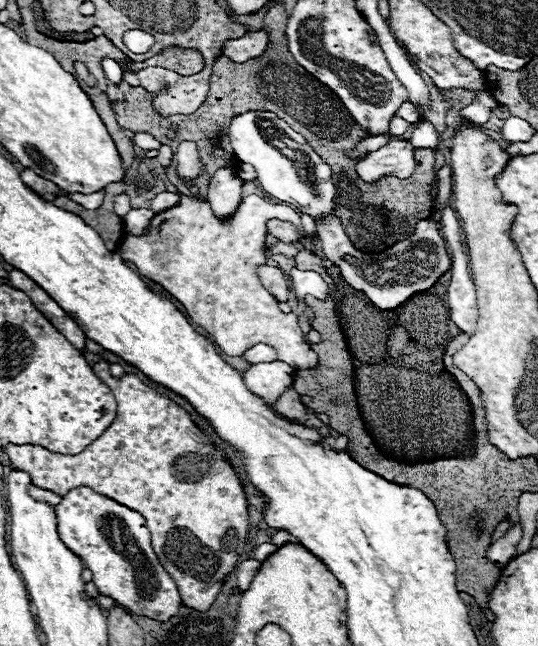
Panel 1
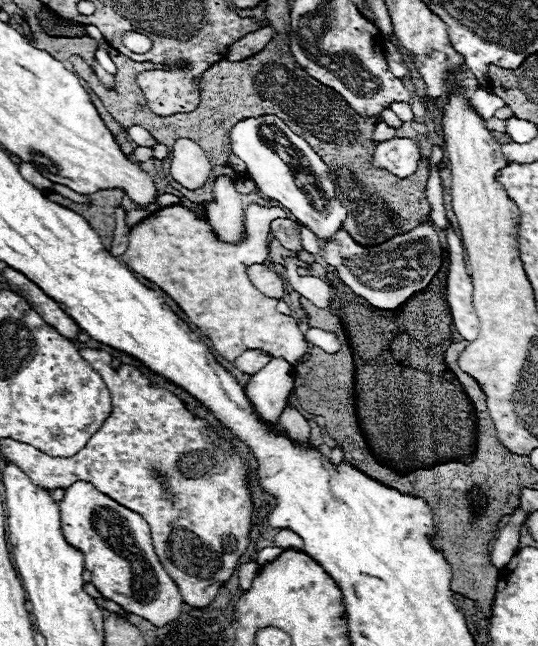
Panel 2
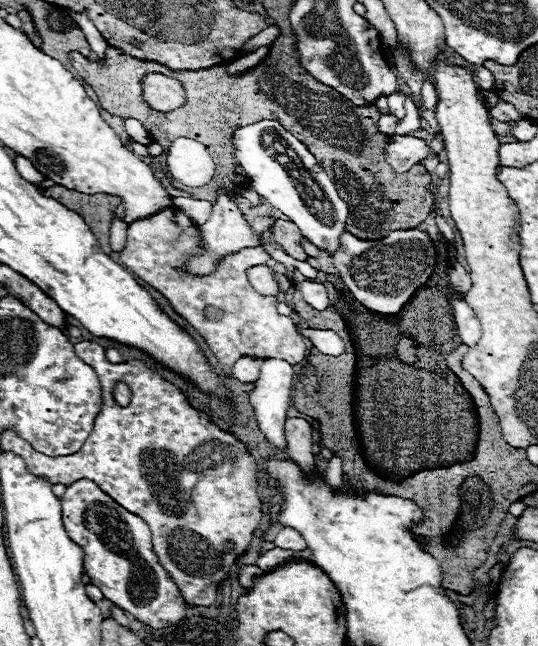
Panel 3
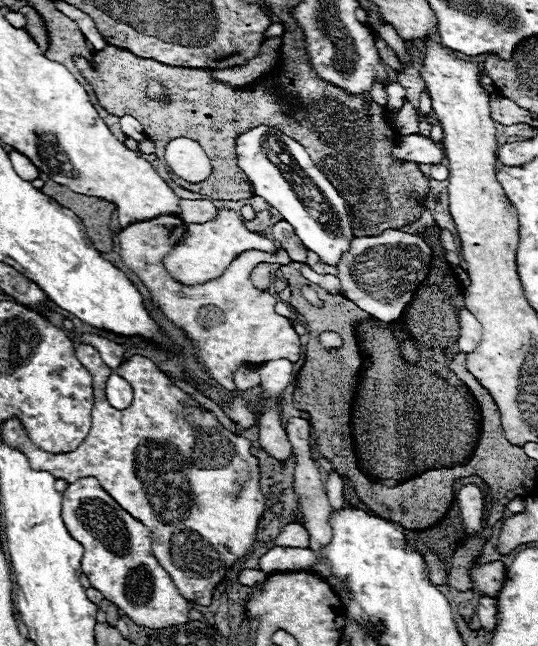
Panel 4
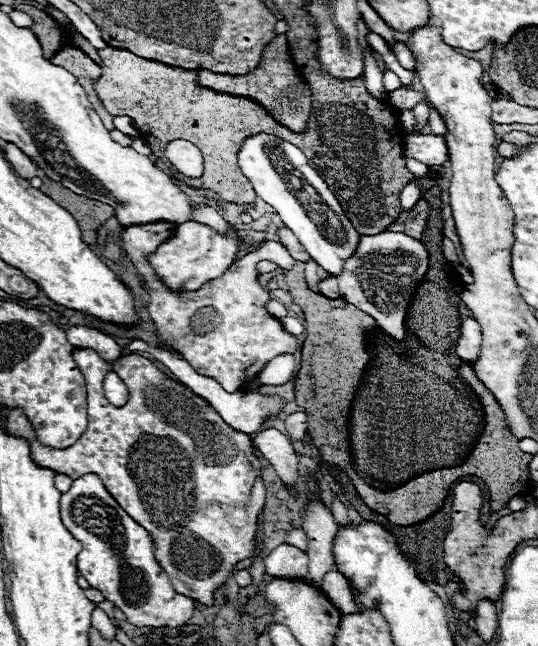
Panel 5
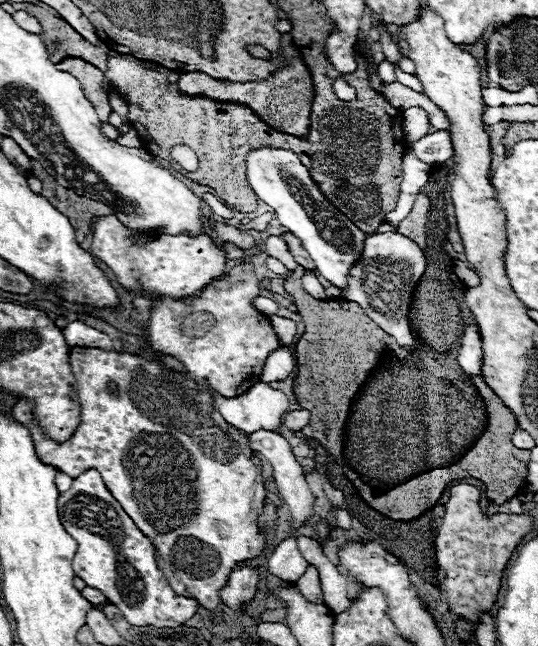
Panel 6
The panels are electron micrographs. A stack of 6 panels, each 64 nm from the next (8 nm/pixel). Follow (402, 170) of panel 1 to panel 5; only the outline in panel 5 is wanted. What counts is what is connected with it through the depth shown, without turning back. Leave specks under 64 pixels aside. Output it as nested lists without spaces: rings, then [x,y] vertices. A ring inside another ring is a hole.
[[[432,134],[404,136],[402,154],[426,166],[442,166],[448,160],[448,148],[446,148],[444,136],[432,136]]]

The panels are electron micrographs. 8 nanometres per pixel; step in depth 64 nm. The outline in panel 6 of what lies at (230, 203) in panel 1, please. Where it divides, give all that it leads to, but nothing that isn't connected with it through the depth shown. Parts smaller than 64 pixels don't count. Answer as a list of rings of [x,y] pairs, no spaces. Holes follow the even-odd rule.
[[[104,216],[94,220],[94,234],[90,250],[96,258],[106,262],[116,274],[118,282],[128,290],[140,290],[150,298],[156,296],[172,296],[182,298],[188,294],[200,292],[210,280],[222,276],[226,268],[226,248],[218,246],[214,238],[208,234],[188,236],[188,234],[162,234],[146,246],[138,246],[130,240],[134,230],[120,224],[120,220],[112,216]]]

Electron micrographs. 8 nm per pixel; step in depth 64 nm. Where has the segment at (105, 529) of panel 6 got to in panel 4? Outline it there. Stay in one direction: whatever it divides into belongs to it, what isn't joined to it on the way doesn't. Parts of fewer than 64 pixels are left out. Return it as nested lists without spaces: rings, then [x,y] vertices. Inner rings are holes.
[[[80,478],[68,484],[62,494],[62,520],[70,536],[84,546],[82,572],[88,576],[92,588],[100,590],[104,598],[116,604],[134,624],[168,628],[188,622],[192,604],[180,596],[172,578],[152,554],[148,528],[120,508],[120,504],[100,488],[96,478]],[[110,550],[118,550],[118,554]]]

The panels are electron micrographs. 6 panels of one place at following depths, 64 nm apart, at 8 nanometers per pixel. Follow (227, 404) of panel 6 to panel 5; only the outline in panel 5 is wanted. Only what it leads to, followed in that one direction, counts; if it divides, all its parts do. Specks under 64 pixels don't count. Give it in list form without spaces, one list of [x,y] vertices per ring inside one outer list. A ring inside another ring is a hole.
[[[142,340],[132,341],[127,345],[127,349],[132,352],[147,351],[151,353],[154,358],[160,360],[180,382],[184,382],[184,384],[186,384],[188,388],[192,388],[196,394],[200,394],[202,398],[206,398],[206,400],[212,404],[212,408],[224,418],[224,422],[226,422],[228,426],[232,426],[234,430],[240,430],[240,432],[244,432],[244,434],[252,434],[252,432],[260,430],[260,426],[262,426],[272,414],[276,414],[276,412],[282,408],[282,400],[280,400],[280,398],[260,396],[260,394],[256,394],[256,390],[254,390],[254,392],[234,392],[234,394],[230,394],[230,392],[226,392],[216,380],[212,380],[212,378],[208,378],[208,376],[200,376],[186,360],[176,358],[174,354],[170,354],[170,352],[166,352],[166,350],[151,347]]]

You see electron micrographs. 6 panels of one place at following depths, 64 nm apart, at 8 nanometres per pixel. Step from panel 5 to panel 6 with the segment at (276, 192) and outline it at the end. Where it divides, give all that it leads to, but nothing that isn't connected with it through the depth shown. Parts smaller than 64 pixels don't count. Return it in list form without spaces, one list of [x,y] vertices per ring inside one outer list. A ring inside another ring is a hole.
[[[258,148],[246,156],[246,176],[252,190],[274,208],[282,226],[302,240],[302,246],[312,256],[316,270],[334,286],[344,288],[348,268],[360,258],[366,234],[360,232],[330,200],[320,192],[310,176],[310,170],[300,162],[298,154],[284,148]]]

